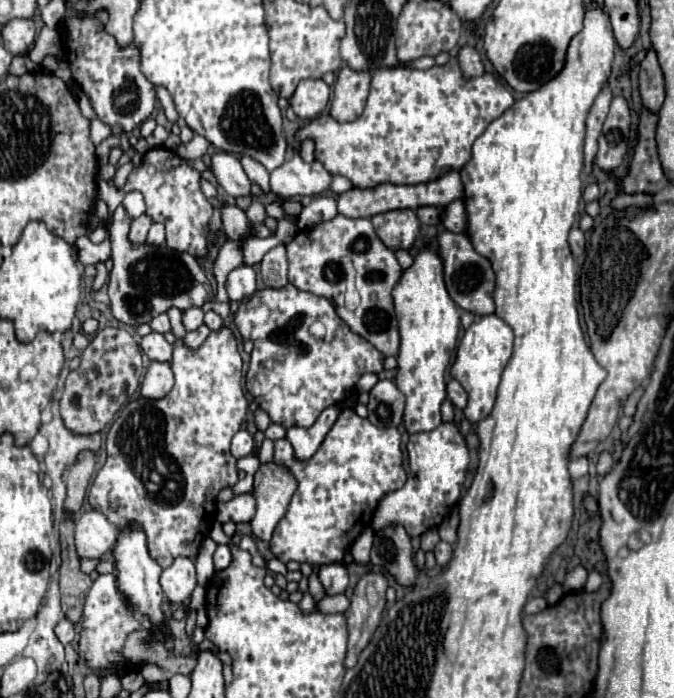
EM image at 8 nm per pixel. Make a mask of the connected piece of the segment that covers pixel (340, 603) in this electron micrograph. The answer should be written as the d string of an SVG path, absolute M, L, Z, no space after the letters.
M336 594L336 596L324 596L318 602L318 610L320 612L346 612L350 606L350 600L346 598L346 594Z

